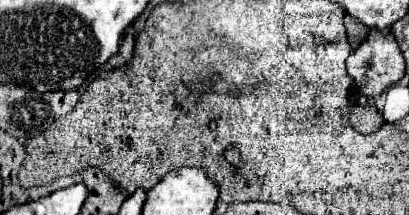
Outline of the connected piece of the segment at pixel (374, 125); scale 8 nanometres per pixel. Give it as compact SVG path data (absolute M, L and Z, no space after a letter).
M354 106L350 112L350 126L360 134L372 134L384 126L384 118L372 106Z

